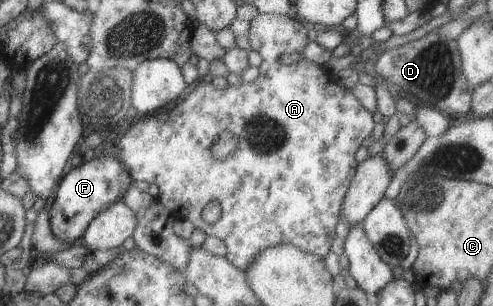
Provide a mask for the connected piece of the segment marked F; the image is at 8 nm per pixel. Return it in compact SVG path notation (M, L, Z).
M98 153L88 162L71 169L65 174L55 190L53 203L48 210L51 233L64 244L76 243L89 222L105 208L121 201L132 179L117 158L105 157Z

